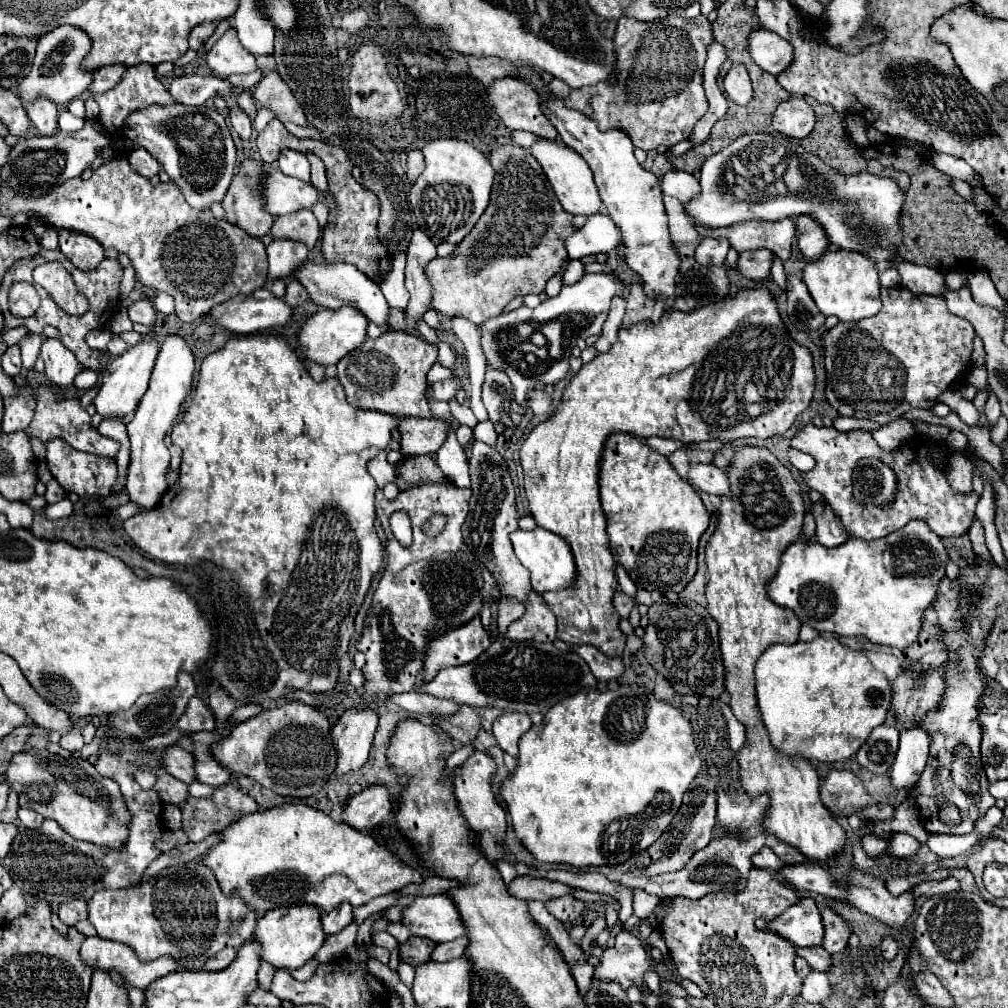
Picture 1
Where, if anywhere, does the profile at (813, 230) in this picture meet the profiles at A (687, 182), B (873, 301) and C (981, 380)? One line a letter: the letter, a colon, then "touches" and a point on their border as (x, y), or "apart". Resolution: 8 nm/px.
A: apart
B: touches (820, 256)
C: apart

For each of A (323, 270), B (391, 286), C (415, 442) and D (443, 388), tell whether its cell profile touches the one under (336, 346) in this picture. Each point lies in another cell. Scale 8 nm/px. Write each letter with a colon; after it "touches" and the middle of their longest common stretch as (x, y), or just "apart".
A: touches (347, 305)
B: apart
C: apart
D: apart

